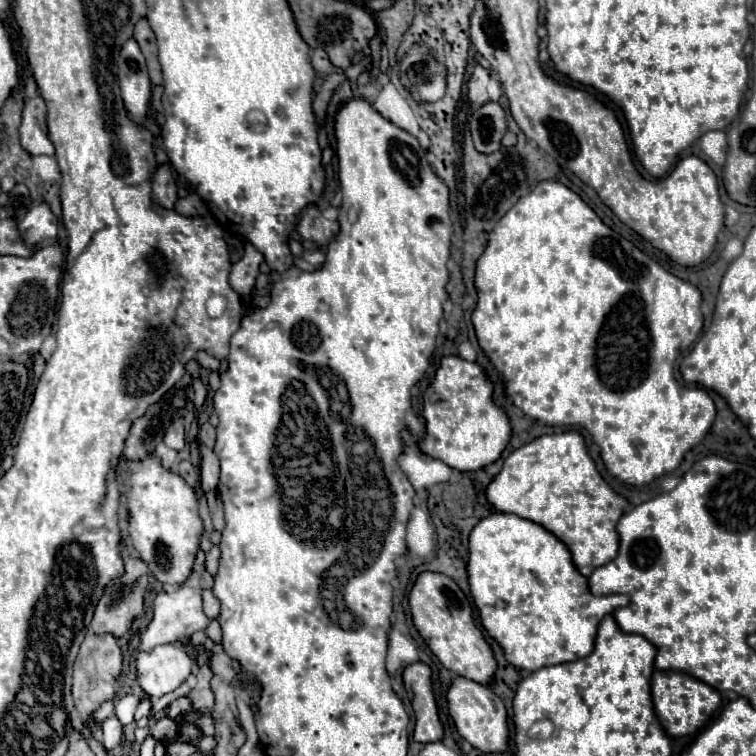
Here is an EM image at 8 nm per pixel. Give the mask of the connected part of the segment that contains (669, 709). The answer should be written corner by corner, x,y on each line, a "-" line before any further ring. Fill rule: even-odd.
655,671
653,673
651,699
653,699
655,713
659,717
659,723
669,737
683,737
683,735
697,733
709,723
709,719
713,717
713,713
717,711
721,703
719,691
697,681
695,677
689,677
677,671

